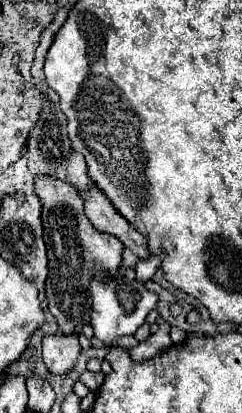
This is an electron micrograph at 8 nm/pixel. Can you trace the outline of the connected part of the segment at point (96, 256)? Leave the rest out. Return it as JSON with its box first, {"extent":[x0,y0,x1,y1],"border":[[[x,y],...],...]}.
{"extent":[34,175,122,333],"border":[[[40,175],[34,181],[36,197],[42,203],[42,227],[44,243],[48,249],[48,281],[46,299],[48,309],[58,321],[62,333],[80,333],[82,325],[90,321],[92,299],[88,293],[90,277],[100,269],[116,271],[122,263],[122,245],[116,237],[100,233],[84,217],[80,193],[66,181],[52,175]]]}

